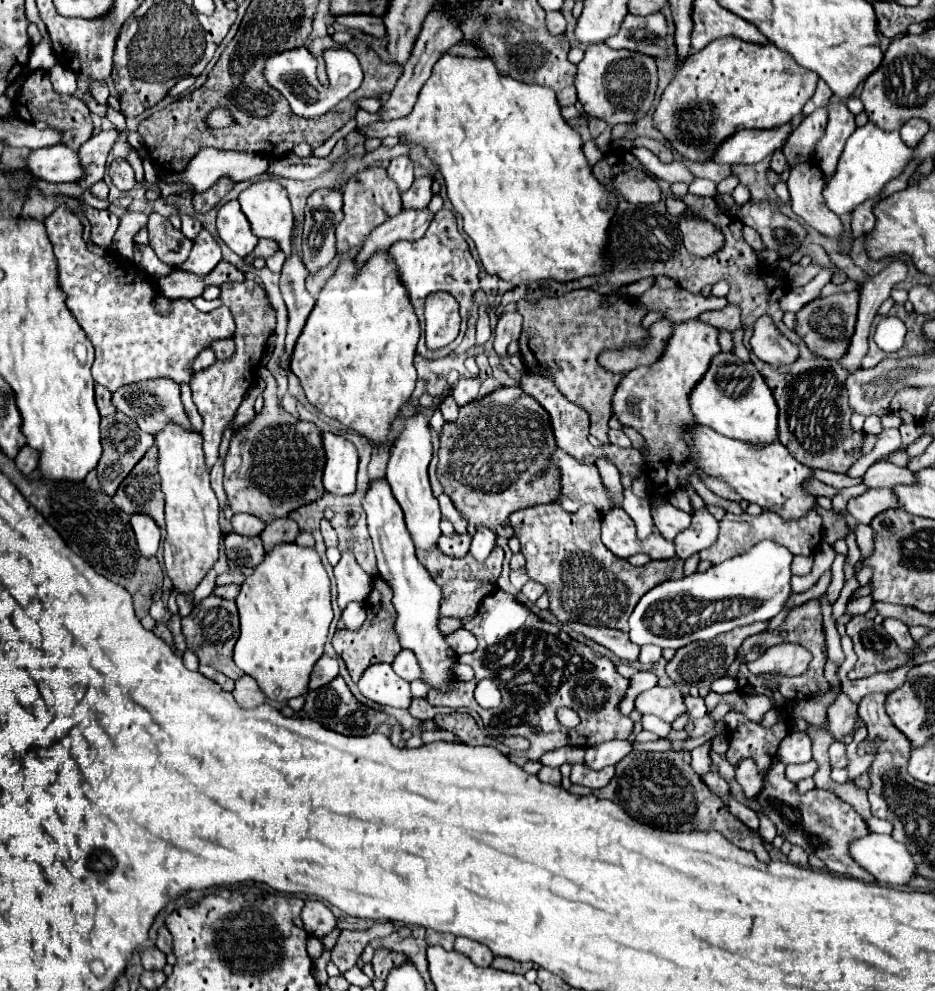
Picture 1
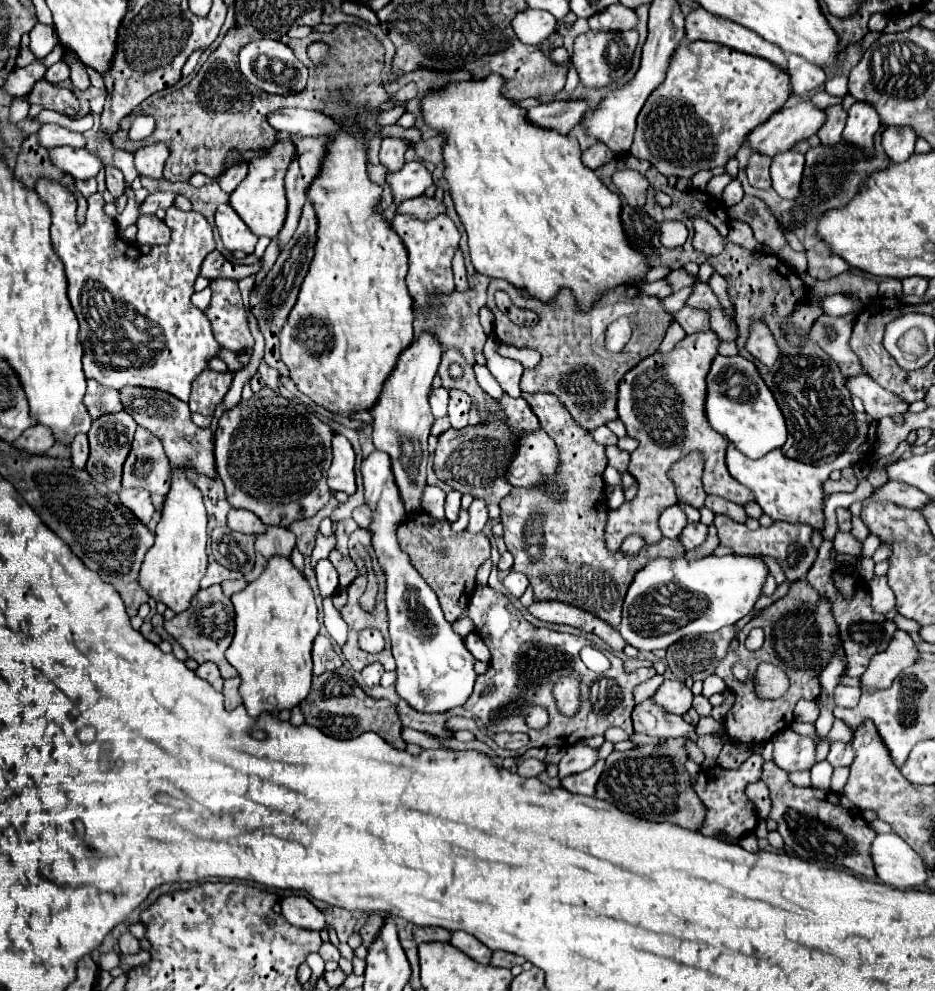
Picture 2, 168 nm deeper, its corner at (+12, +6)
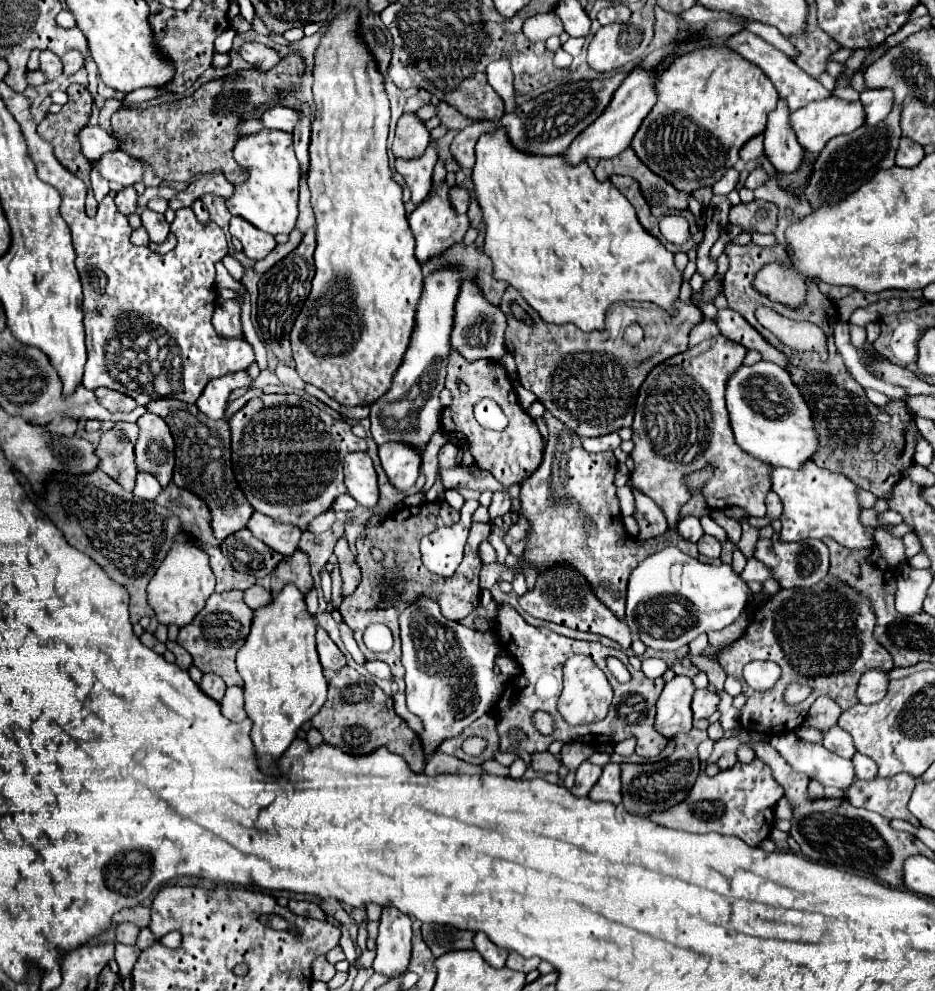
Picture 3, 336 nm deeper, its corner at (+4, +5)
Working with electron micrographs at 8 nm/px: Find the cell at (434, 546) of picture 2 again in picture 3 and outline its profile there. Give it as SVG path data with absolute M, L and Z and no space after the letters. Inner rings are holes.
M436 501L436 503L422 503L418 507L402 507L400 511L396 511L394 515L388 515L382 519L382 523L378 527L368 527L362 531L362 535L356 541L356 561L362 567L362 581L358 585L358 589L348 595L344 599L344 603L340 605L340 615L344 619L344 623L354 631L354 639L360 645L360 651L364 653L366 661L386 661L392 667L392 675L394 679L402 679L404 677L404 667L400 663L400 629L398 629L398 615L402 609L406 609L410 605L410 601L414 601L418 595L428 595L432 599L436 599L442 607L444 617L452 619L452 621L462 621L464 617L468 617L478 605L480 605L480 585L478 585L478 573L482 569L482 561L478 557L478 545L482 541L488 541L492 525L490 523L474 523L468 535L468 543L466 543L466 553L464 559L458 567L458 571L444 579L432 571L428 571L422 565L420 559L420 539L428 533L432 533L438 527L444 525L452 525L456 523L460 517L458 511L454 511L446 501ZM378 547L384 551L386 559L384 563L378 563L372 559L370 549ZM370 623L384 623L392 629L394 633L394 647L388 653L372 653L364 647L362 643L362 633Z

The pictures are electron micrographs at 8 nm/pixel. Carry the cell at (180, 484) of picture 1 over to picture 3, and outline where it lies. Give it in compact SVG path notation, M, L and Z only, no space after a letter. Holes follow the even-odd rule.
M180 531L172 541L164 563L156 569L156 575L148 583L148 603L156 611L160 623L170 625L176 623L178 627L190 623L194 615L204 607L206 599L214 593L214 573L208 563L206 551L196 543L194 535L188 531Z

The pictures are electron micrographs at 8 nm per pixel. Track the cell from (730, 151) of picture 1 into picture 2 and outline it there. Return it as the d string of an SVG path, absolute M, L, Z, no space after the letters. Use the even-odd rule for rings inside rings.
M802 100L792 108L774 112L764 124L748 134L750 146L766 156L790 150L794 144L812 138L826 122L826 112L810 100Z

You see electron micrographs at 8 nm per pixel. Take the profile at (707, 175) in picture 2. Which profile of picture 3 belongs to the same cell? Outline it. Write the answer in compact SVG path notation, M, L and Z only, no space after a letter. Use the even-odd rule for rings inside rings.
M728 169L728 171L724 173L724 177L722 177L720 181L716 181L716 183L714 183L714 187L712 187L714 195L728 195L728 193L734 189L736 181L738 181L738 171Z

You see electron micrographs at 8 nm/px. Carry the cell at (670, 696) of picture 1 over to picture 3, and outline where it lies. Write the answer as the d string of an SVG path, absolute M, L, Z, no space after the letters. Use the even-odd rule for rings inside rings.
M696 689L692 697L692 713L694 719L708 719L718 705L718 695L708 689Z

